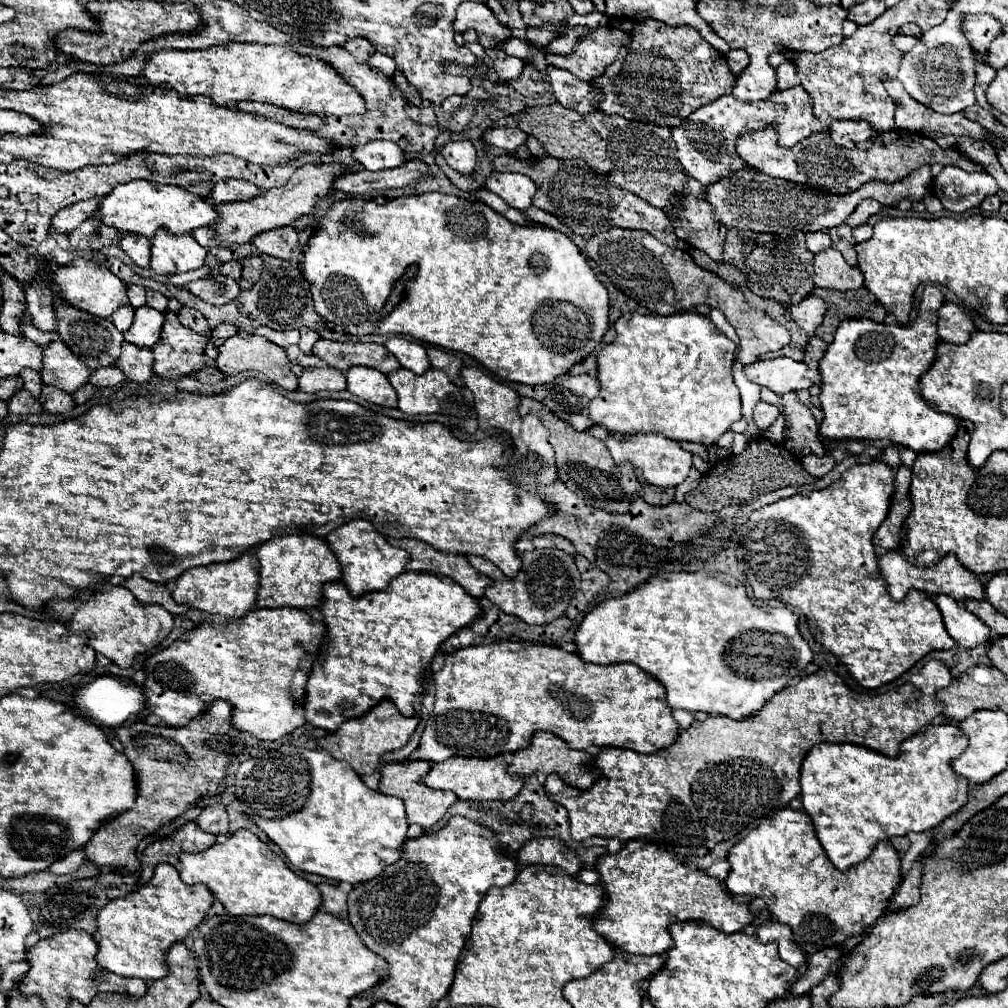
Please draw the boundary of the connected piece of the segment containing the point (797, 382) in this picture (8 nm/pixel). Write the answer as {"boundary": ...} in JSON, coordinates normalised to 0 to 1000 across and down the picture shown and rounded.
{"boundary":[[[779,353],[739,361],[737,369],[745,379],[749,379],[753,383],[761,383],[769,391],[803,385],[807,381],[805,375],[801,373],[799,359],[789,359]]]}

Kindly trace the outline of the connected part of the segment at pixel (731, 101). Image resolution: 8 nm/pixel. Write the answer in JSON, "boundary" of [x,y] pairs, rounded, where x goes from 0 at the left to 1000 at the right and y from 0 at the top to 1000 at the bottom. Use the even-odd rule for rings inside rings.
{"boundary":[[[797,85],[785,87],[785,89],[771,89],[761,99],[755,101],[735,101],[727,95],[715,95],[713,99],[691,107],[678,119],[676,125],[668,127],[668,139],[672,143],[674,161],[678,163],[680,171],[689,175],[695,183],[705,185],[713,179],[723,177],[727,171],[735,171],[737,167],[743,167],[729,155],[729,139],[737,131],[749,131],[753,127],[761,127],[765,123],[773,135],[773,145],[787,147],[793,139],[801,137],[803,133],[811,131],[822,131],[812,117],[803,109],[803,93]]]}

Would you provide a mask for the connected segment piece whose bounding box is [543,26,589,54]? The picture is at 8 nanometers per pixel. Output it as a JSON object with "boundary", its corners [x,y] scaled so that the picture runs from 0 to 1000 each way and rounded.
{"boundary":[[[570,26],[570,28],[564,28],[561,36],[551,38],[545,46],[541,46],[541,48],[539,48],[539,52],[541,52],[541,50],[545,50],[545,52],[551,52],[551,54],[566,54],[566,52],[570,50],[572,40],[574,40],[574,38],[576,38],[582,30],[584,30],[584,28],[580,28],[580,26]]]}

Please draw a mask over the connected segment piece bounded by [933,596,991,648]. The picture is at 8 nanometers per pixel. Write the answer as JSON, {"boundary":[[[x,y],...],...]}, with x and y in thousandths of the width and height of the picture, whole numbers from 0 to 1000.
{"boundary":[[[928,591],[928,599],[932,601],[938,623],[941,631],[955,643],[965,641],[977,641],[983,635],[983,623],[979,623],[977,617],[973,617],[967,609],[963,609],[955,599],[947,599],[943,591]]]}

